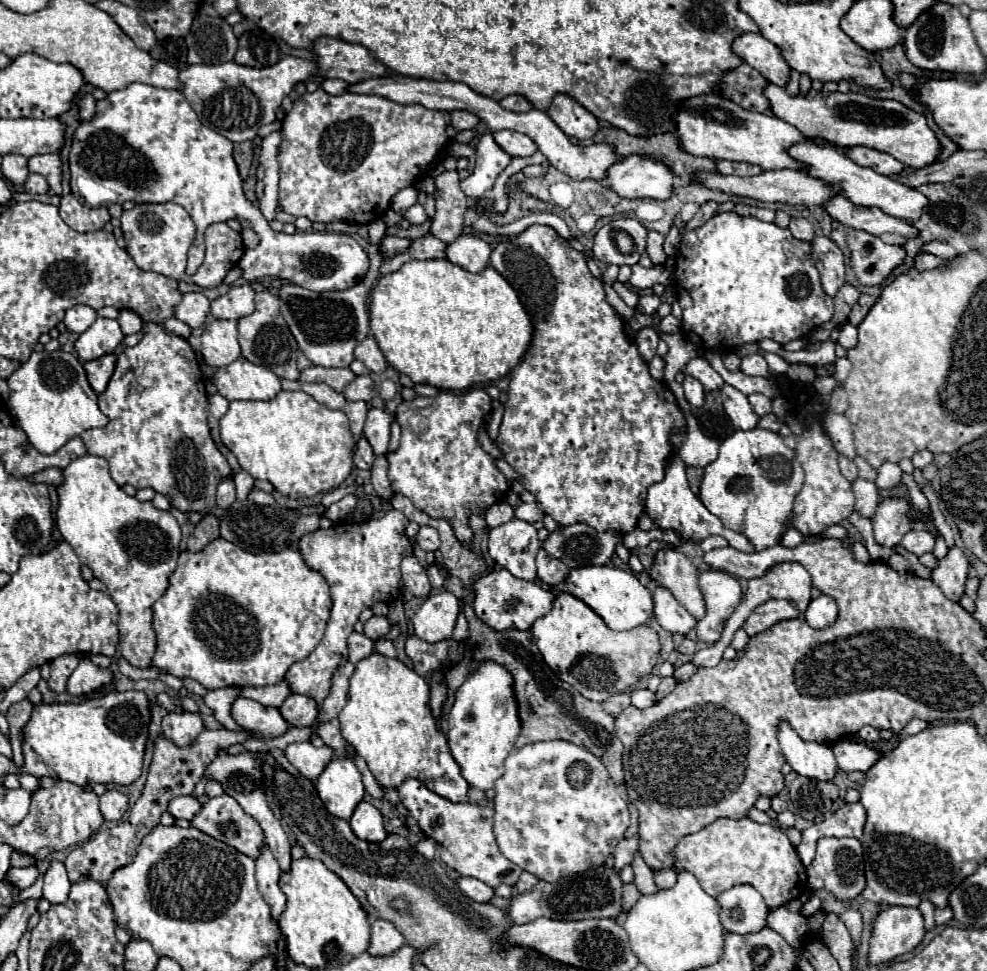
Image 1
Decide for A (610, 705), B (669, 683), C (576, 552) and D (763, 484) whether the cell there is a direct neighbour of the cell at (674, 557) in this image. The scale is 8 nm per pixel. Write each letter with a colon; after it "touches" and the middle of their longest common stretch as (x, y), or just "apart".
A: apart
B: apart
C: apart
D: apart

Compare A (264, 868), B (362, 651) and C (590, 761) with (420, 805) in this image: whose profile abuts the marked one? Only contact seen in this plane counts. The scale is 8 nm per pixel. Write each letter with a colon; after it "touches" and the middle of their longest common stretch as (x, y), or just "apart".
A: apart
B: apart
C: touches (499, 847)

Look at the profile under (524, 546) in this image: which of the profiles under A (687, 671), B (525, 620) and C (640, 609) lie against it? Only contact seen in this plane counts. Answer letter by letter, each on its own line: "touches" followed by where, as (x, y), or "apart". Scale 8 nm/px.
A: apart
B: touches (513, 574)
C: apart

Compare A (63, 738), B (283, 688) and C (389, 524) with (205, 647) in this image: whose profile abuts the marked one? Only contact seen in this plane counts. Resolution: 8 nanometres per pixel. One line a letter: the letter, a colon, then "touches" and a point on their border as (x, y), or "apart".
A: apart
B: touches (263, 686)
C: touches (329, 613)

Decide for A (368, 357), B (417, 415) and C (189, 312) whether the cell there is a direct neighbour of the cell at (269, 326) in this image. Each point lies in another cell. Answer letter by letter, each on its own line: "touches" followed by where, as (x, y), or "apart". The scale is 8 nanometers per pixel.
A: apart
B: apart
C: apart

